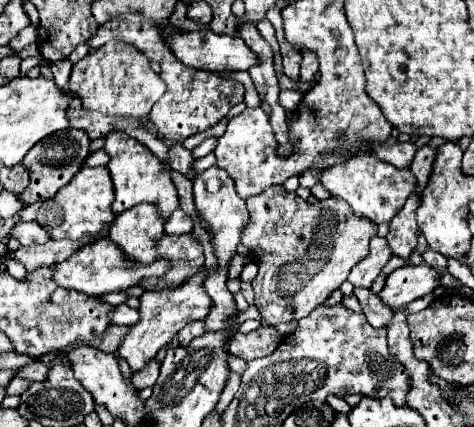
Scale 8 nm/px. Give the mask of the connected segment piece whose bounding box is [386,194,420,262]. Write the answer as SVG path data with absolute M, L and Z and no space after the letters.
M412 194L402 210L392 218L390 222L390 232L386 236L388 246L394 256L402 258L404 262L410 260L412 250L416 248L416 238L418 238L418 226L416 226L416 208L420 204L420 196Z

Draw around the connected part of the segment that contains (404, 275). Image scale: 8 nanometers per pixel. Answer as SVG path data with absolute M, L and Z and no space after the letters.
M406 264L402 268L396 268L386 278L386 284L378 296L384 306L400 308L416 298L430 294L438 284L440 284L438 272L428 264L420 264L420 266Z

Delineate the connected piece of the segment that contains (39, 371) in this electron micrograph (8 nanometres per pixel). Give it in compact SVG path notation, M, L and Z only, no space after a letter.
M30 362L16 370L16 376L24 380L44 380L46 374L48 374L48 366L42 362Z

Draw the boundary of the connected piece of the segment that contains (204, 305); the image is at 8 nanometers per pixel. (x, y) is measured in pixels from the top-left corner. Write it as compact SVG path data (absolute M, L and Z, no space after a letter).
M204 272L192 276L192 280L188 284L182 284L176 290L162 290L162 292L144 292L140 296L140 320L132 326L128 326L128 334L124 336L124 340L120 342L116 356L126 360L128 366L132 368L132 372L140 370L146 366L146 362L150 362L156 352L160 348L164 348L178 330L182 330L188 322L192 320L202 320L204 314L208 314L208 294L204 294L202 288L202 280L204 280Z

